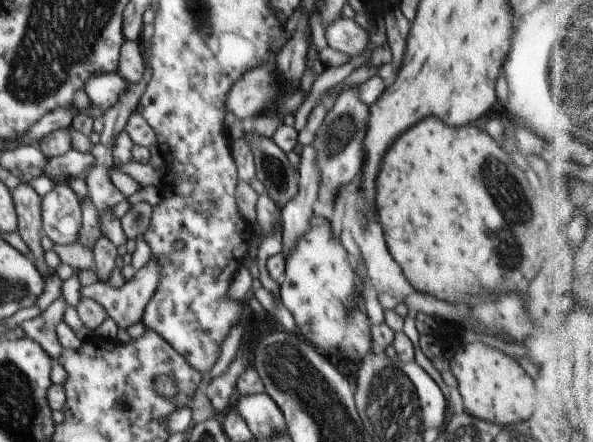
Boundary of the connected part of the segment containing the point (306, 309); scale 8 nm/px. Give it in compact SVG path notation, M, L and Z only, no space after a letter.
M313 214L310 218L310 225L305 234L302 234L297 240L292 251L286 256L286 269L284 272L284 281L280 284L280 297L289 312L294 316L295 322L305 340L315 344L321 352L327 352L329 356L347 356L347 358L363 358L371 346L369 338L369 320L363 308L361 300L361 286L357 284L355 270L349 264L347 250L339 240L333 238L331 224L325 216Z

